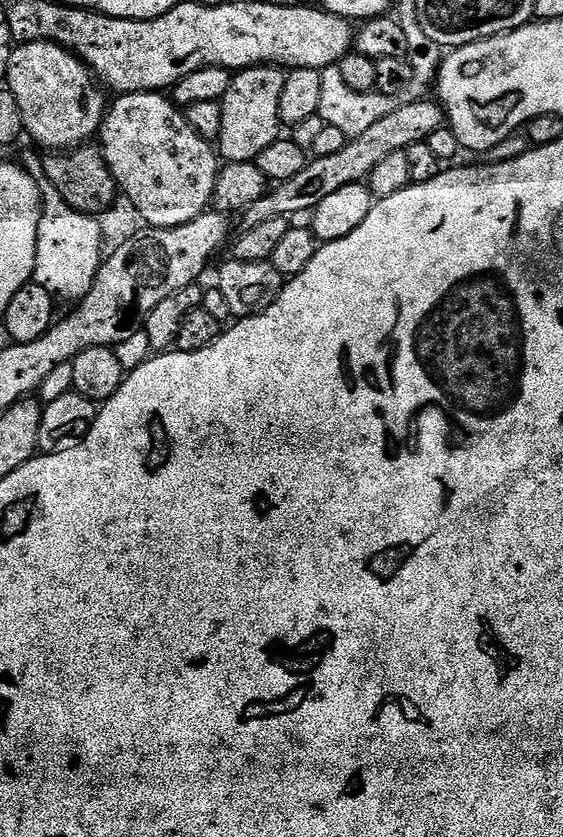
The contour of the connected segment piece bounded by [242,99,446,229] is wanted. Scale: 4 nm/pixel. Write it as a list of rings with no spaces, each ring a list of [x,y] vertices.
[[[435,99],[432,100],[416,100],[413,104],[401,103],[393,112],[386,114],[386,118],[374,122],[374,126],[366,130],[366,134],[349,139],[348,144],[342,146],[342,150],[338,150],[338,154],[330,154],[330,158],[317,156],[309,159],[302,174],[297,174],[295,178],[276,184],[271,190],[265,191],[264,196],[258,198],[258,202],[254,202],[254,206],[242,213],[243,227],[247,229],[259,226],[262,222],[270,222],[270,218],[288,217],[297,210],[315,209],[322,202],[322,198],[334,194],[334,190],[342,190],[342,186],[367,181],[374,166],[378,166],[378,162],[384,161],[388,155],[404,152],[410,146],[428,141],[434,130],[445,127],[446,124],[443,107]]]

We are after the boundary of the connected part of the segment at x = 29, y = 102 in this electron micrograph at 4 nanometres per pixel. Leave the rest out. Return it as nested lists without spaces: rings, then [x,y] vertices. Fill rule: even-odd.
[[[48,40],[17,43],[10,54],[6,88],[18,102],[24,132],[32,135],[44,150],[71,150],[97,135],[106,111],[105,93],[88,65]]]

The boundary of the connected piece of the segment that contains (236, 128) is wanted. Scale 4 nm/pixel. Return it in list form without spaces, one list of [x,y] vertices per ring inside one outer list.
[[[256,64],[252,68],[241,68],[233,75],[224,99],[220,101],[222,134],[218,141],[218,152],[227,163],[255,162],[258,154],[266,150],[266,146],[281,139],[282,125],[278,105],[282,98],[285,75],[285,69],[274,64]]]

